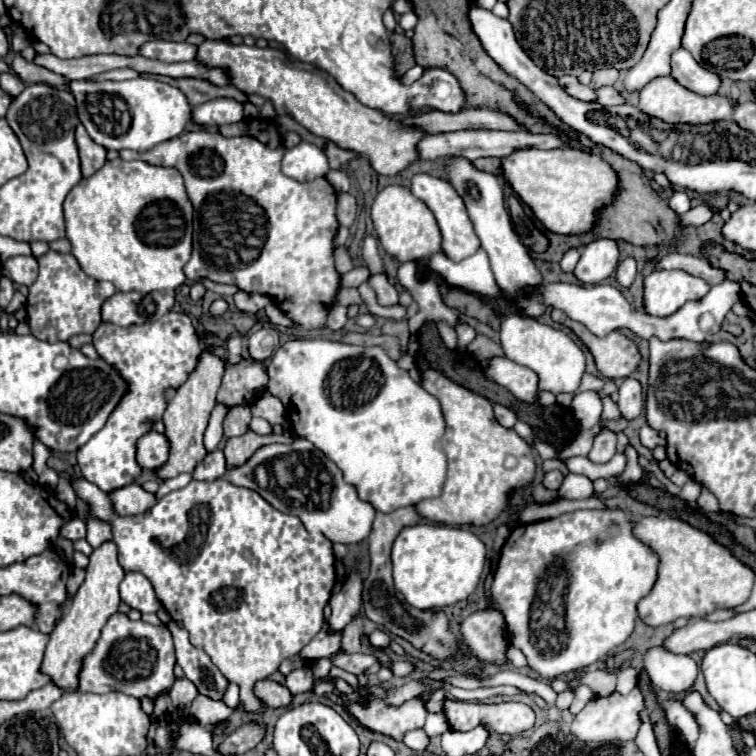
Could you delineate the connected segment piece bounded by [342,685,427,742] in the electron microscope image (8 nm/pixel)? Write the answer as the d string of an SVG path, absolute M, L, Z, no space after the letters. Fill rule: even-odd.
M372 685L362 701L348 701L342 707L346 713L358 719L358 723L374 733L382 733L397 742L402 742L404 734L412 729L424 727L427 711L418 698L406 701L402 706L387 705L384 702L386 691Z

